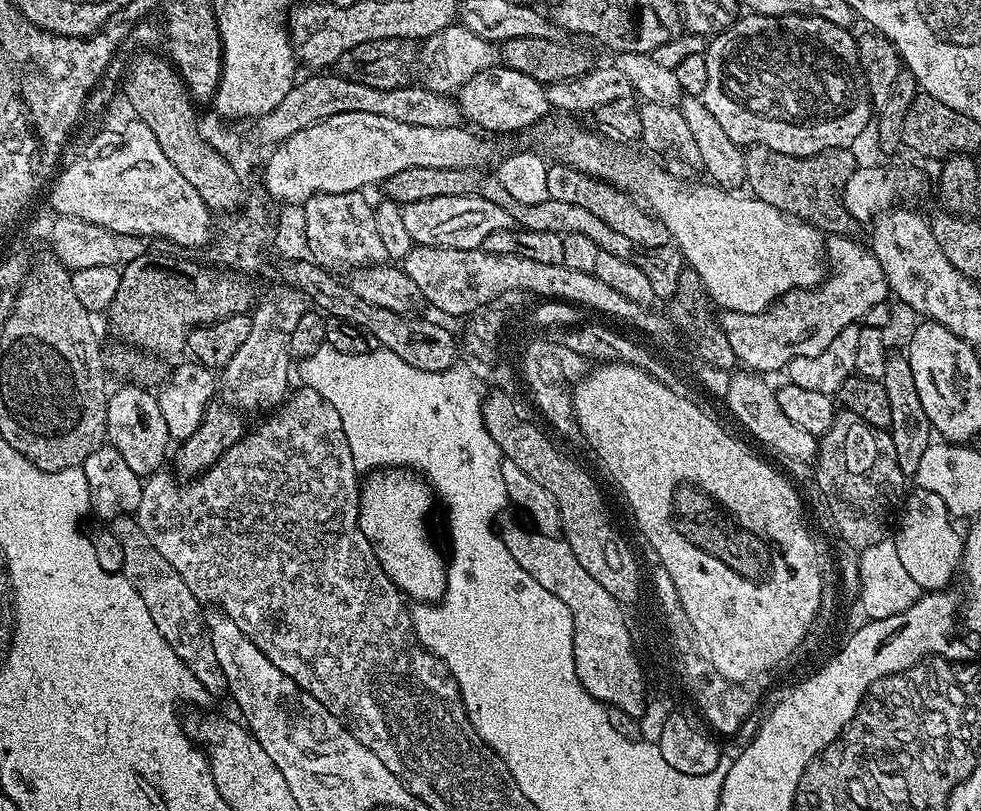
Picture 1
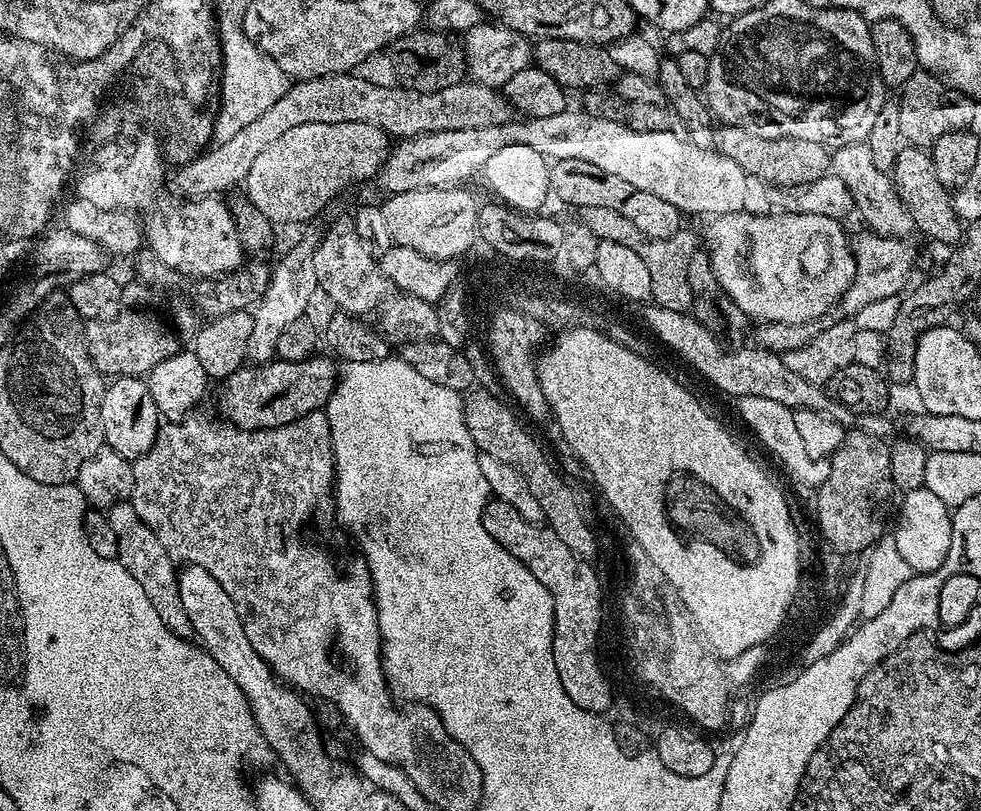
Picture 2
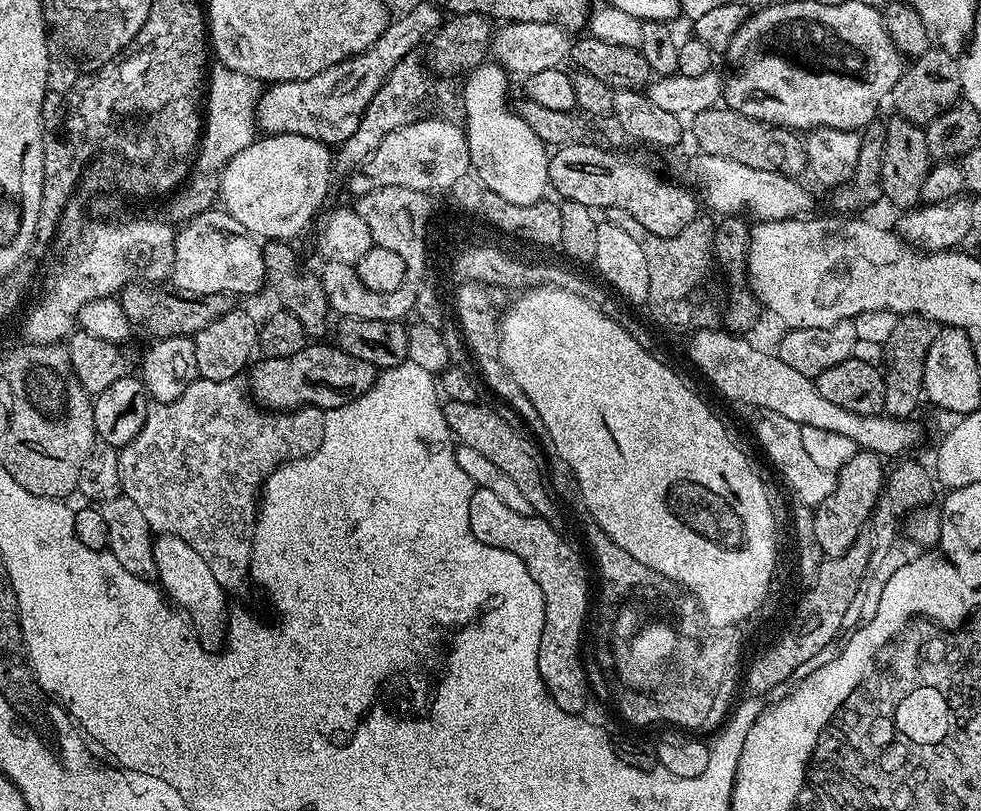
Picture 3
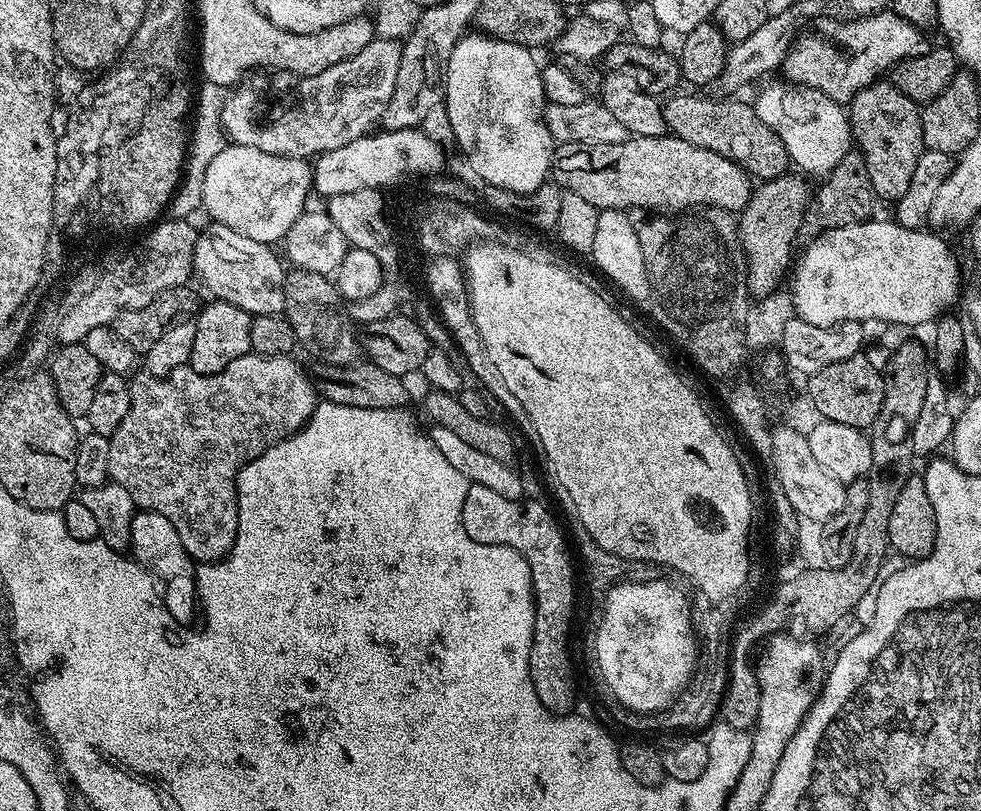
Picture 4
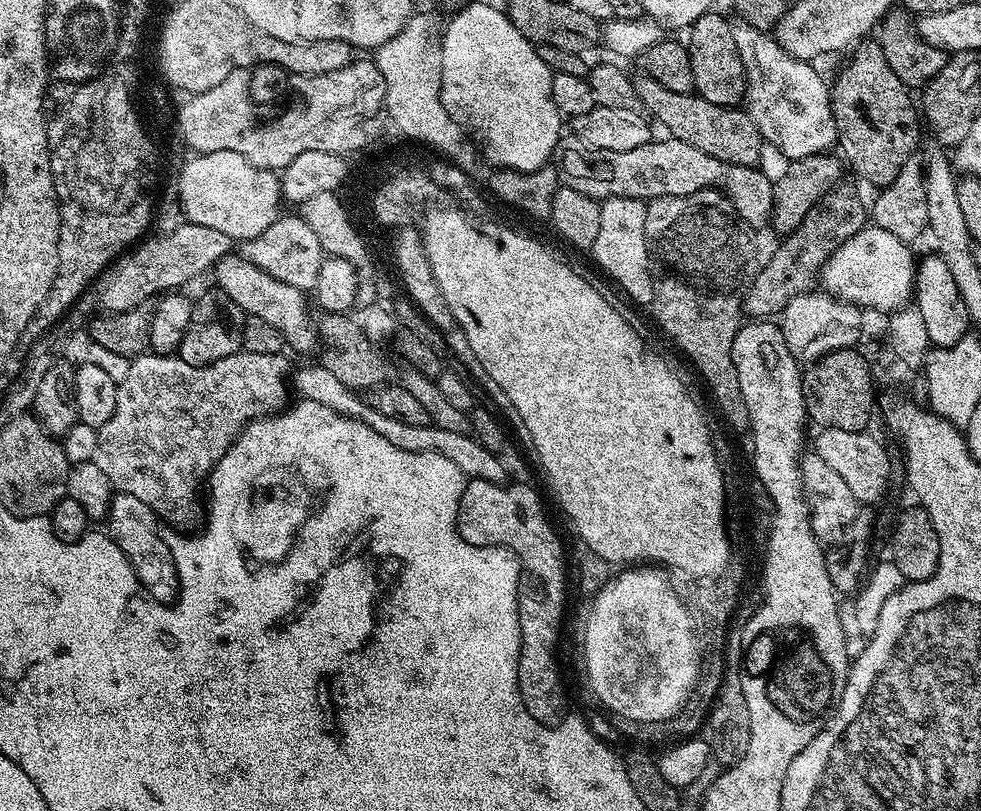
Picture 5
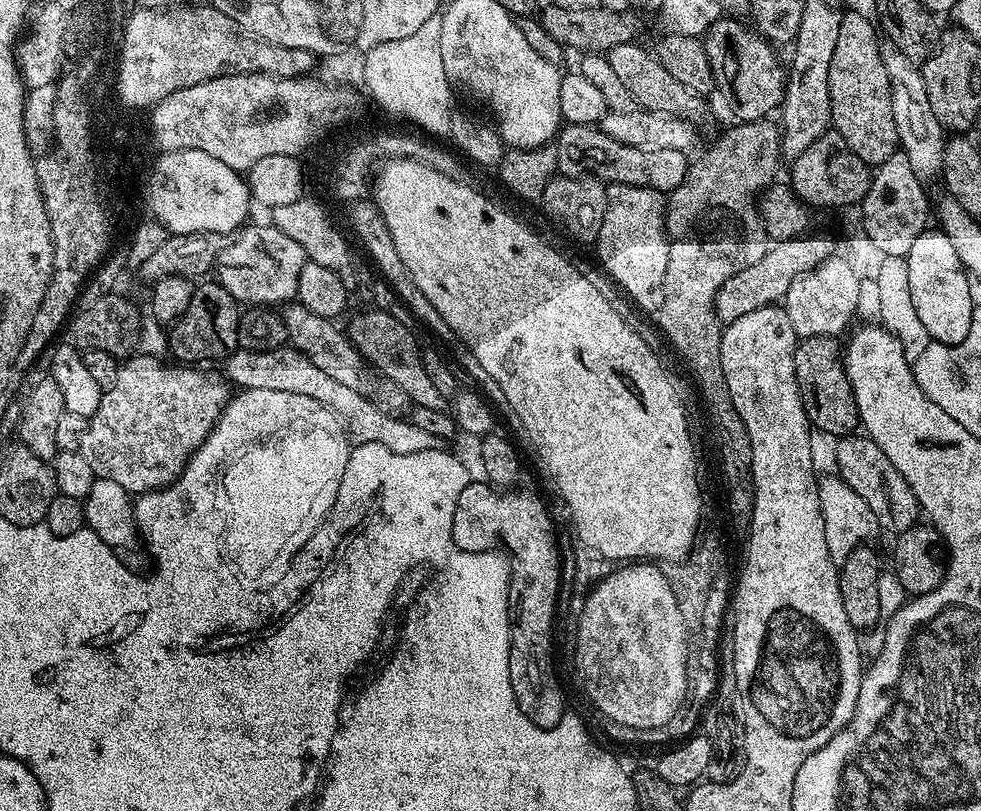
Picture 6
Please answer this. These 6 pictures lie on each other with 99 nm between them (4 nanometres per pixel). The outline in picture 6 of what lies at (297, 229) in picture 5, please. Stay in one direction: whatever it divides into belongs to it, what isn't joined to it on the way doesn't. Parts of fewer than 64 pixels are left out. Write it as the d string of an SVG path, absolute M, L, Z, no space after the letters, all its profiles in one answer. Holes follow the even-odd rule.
M271 222L251 224L229 239L216 260L215 279L244 306L276 306L279 300L291 301L298 290L298 274L302 274L306 262L302 246L294 238L286 238Z

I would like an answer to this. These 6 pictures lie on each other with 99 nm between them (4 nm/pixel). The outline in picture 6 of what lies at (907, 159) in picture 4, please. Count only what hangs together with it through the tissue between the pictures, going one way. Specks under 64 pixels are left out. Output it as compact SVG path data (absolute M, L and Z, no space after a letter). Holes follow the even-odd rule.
M845 11L838 26L838 46L834 46L834 58L830 58L828 79L831 127L846 138L846 146L869 166L884 164L886 158L898 151L900 143L894 122L890 78L882 64L881 41L876 40L876 32L878 36L877 25L872 25L862 13Z

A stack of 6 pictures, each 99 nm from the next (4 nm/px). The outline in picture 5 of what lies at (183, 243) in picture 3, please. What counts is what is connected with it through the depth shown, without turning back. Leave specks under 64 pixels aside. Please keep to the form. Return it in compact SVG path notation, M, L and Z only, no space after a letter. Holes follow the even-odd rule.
M229 254L217 261L214 269L215 283L220 291L225 292L247 315L263 318L282 334L285 345L296 352L315 353L318 348L316 320L308 313L308 300L301 289L290 286L266 274L258 266L244 259L240 254Z

